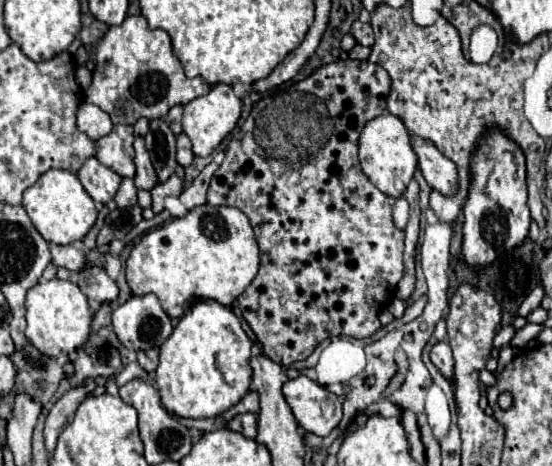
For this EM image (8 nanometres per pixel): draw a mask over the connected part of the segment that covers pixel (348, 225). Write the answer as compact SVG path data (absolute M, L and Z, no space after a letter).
M338 60L332 64L324 64L324 66L314 70L308 78L292 84L286 90L266 94L254 106L254 112L250 112L246 122L232 136L228 150L226 150L226 158L220 164L220 168L216 170L216 174L210 182L210 188L208 188L208 204L212 204L212 206L234 206L250 218L250 224L254 228L254 234L256 234L256 240L260 246L260 270L258 270L258 276L254 278L254 282L238 296L238 304L242 308L244 320L248 322L248 326L256 334L258 342L262 344L262 352L270 360L274 360L282 366L290 366L292 362L306 360L314 352L314 348L326 338L332 338L332 336L368 338L368 336L376 334L382 328L378 314L380 314L380 310L384 310L394 300L396 286L398 286L400 278L404 276L404 262L402 262L404 232L400 228L394 228L392 206L388 202L388 196L382 194L366 178L366 174L362 174L360 162L358 162L358 136L360 136L366 120L380 116L382 110L386 108L386 96L390 92L390 76L386 74L386 70L382 66L372 64L372 62L360 62L360 60Z

